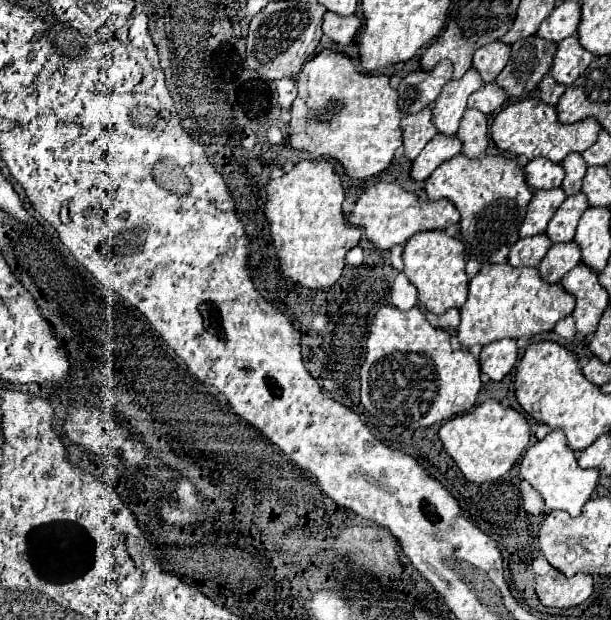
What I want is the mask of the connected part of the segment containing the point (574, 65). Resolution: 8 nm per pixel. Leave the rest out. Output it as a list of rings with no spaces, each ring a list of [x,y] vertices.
[[[575,36],[561,40],[553,56],[551,76],[563,86],[571,86],[575,78],[591,64],[593,58],[595,56],[591,56],[591,52],[587,54],[583,52],[583,48],[579,48],[579,40],[575,40]]]

